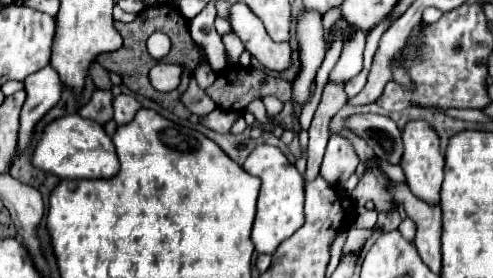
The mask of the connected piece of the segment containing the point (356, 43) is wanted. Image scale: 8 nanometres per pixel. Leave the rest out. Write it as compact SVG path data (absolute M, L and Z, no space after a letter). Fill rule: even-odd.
M357 32L353 36L351 42L347 42L343 46L343 52L341 52L341 58L337 62L337 66L331 70L329 74L329 80L339 84L339 82L347 82L349 78L357 76L363 68L363 50L365 50L365 34L363 32Z

